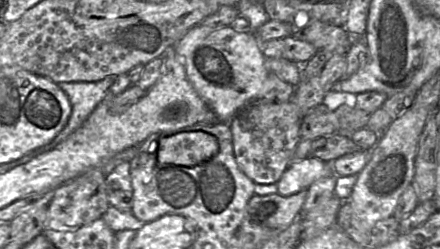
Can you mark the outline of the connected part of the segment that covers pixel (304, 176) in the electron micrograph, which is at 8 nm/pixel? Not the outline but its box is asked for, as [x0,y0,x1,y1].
[276,157,334,196]

